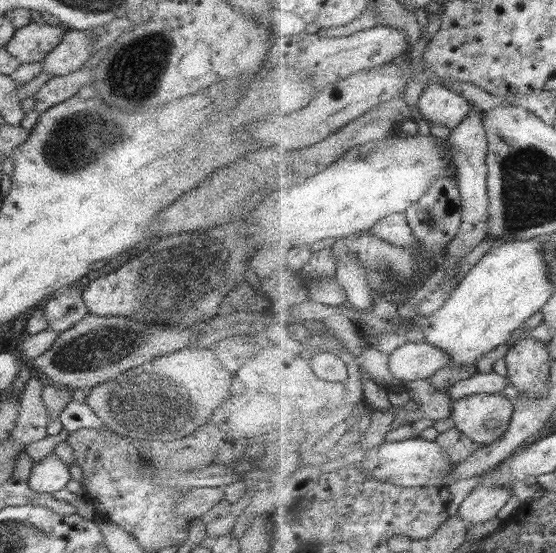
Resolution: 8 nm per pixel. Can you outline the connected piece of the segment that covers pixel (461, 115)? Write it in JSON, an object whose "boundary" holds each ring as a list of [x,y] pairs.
{"boundary":[[[432,83],[425,87],[420,97],[419,108],[425,120],[431,124],[457,128],[471,115],[469,96],[461,95],[451,86]]]}

